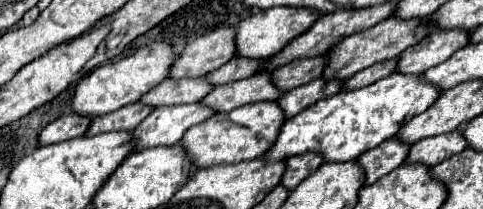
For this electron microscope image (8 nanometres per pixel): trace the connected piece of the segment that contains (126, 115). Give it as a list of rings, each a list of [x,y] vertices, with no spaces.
[[[134,102],[132,106],[124,106],[122,110],[116,110],[112,114],[94,118],[90,128],[88,128],[88,132],[86,132],[86,136],[96,136],[96,134],[102,134],[102,132],[130,132],[150,112],[152,112],[150,106]]]

